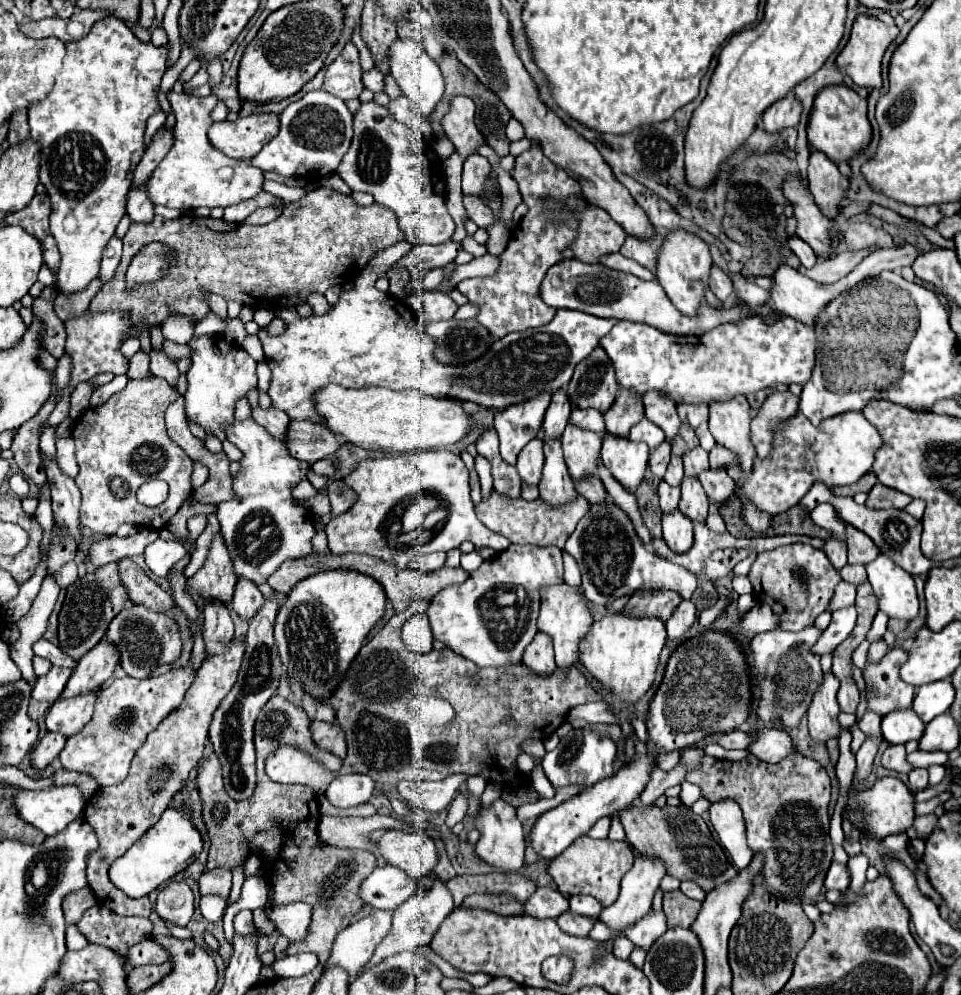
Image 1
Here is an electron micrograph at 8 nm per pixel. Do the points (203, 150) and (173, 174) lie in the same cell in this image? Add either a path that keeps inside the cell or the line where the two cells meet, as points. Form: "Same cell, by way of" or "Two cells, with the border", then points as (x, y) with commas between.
Same cell, by way of (174, 172)

